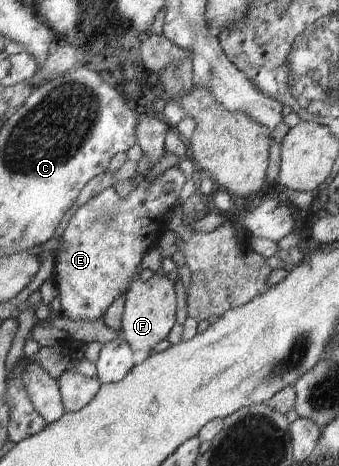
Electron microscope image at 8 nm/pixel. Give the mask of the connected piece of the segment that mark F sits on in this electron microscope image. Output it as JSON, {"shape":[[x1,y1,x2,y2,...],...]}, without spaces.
{"shape":[[163,271,140,275,127,289,125,304,121,305,121,336,135,352,150,351,162,339,166,339,170,329,176,323,175,283]]}

